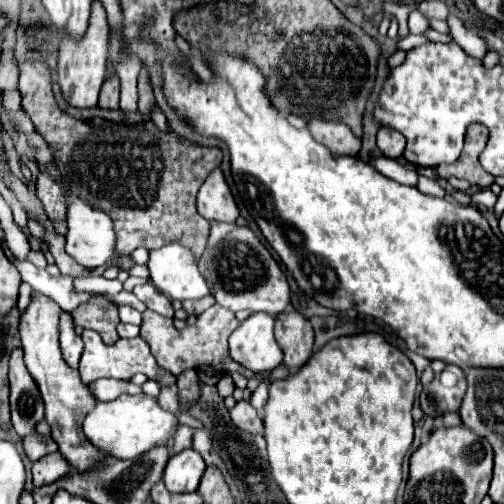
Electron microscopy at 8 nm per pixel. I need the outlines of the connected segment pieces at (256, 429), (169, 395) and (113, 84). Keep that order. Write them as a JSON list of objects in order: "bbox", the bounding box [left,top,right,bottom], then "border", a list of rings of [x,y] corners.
[{"bbox":[230,401,264,433],"border":[[[238,401],[234,405],[234,409],[230,411],[232,423],[240,429],[240,431],[248,431],[248,433],[262,433],[264,425],[262,425],[262,417],[258,415],[258,411],[248,403],[248,401]]]},{"bbox":[158,385,178,411],"border":[[[176,385],[162,387],[158,403],[160,403],[160,407],[164,407],[164,411],[178,411],[178,389],[176,389]]]},{"bbox":[100,75,120,109],"border":[[[110,75],[100,91],[100,107],[110,107],[110,109],[118,109],[118,99],[120,99],[120,81],[116,75]]]}]

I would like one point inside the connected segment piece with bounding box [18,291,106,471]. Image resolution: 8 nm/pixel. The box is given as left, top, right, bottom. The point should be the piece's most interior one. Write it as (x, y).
(67, 399)

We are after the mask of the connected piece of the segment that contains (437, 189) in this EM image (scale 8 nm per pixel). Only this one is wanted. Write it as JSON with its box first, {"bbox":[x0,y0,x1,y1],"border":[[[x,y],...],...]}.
{"bbox":[418,177,444,197],"border":[[[418,177],[418,191],[422,191],[422,193],[426,193],[426,195],[432,195],[432,197],[444,197],[444,189],[436,183],[436,181],[432,181],[432,179],[428,179],[428,177]]]}

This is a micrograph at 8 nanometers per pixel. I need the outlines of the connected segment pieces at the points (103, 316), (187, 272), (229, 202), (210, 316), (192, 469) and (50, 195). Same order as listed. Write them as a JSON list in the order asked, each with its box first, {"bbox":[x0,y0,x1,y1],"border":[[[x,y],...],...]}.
[{"bbox":[70,295,120,345],"border":[[[104,295],[90,297],[88,303],[82,303],[70,315],[74,319],[74,325],[84,329],[94,329],[96,333],[100,333],[104,343],[112,345],[118,341],[118,333],[116,333],[116,325],[120,323],[118,307],[112,301],[108,301]]]},{"bbox":[148,243,210,301],"border":[[[178,243],[150,251],[148,269],[150,281],[170,299],[184,301],[210,295],[208,285],[198,271],[198,263],[192,259],[192,253]]]},{"bbox":[198,167,240,223],"border":[[[220,167],[212,169],[206,177],[204,185],[198,191],[198,211],[208,221],[224,221],[234,223],[240,215],[236,199],[224,179]]]},{"bbox":[140,305,246,389],"border":[[[212,305],[212,307],[206,309],[202,315],[198,315],[198,319],[196,319],[194,325],[188,325],[188,327],[184,327],[184,329],[176,329],[174,323],[172,323],[172,319],[162,317],[162,315],[158,315],[158,313],[154,313],[154,311],[148,309],[148,311],[142,313],[140,337],[150,345],[150,351],[152,351],[152,355],[156,357],[158,365],[164,367],[164,369],[168,369],[168,371],[170,371],[172,375],[176,375],[176,377],[178,377],[180,373],[184,373],[186,369],[202,369],[202,367],[210,367],[210,369],[214,369],[216,373],[228,373],[228,375],[234,379],[234,385],[236,385],[236,387],[246,389],[246,379],[244,379],[244,375],[224,371],[224,359],[230,357],[230,353],[228,353],[228,337],[230,337],[230,333],[232,333],[238,325],[240,325],[240,321],[236,319],[236,315],[234,315],[232,311],[228,311],[226,307],[220,307],[220,305]]]},{"bbox":[164,449,206,493],"border":[[[186,449],[170,457],[164,469],[164,485],[170,493],[196,491],[204,469],[206,469],[206,463],[200,457],[200,453]]]},{"bbox":[36,171,66,235],"border":[[[40,171],[36,179],[36,195],[44,203],[48,217],[54,221],[54,229],[64,235],[66,233],[64,187],[60,187],[60,183],[52,183],[52,179],[48,179],[48,171]]]}]

